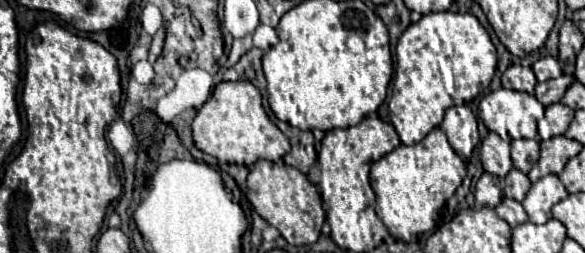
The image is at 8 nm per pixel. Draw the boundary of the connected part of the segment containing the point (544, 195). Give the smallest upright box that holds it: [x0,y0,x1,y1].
[523,174,567,224]

